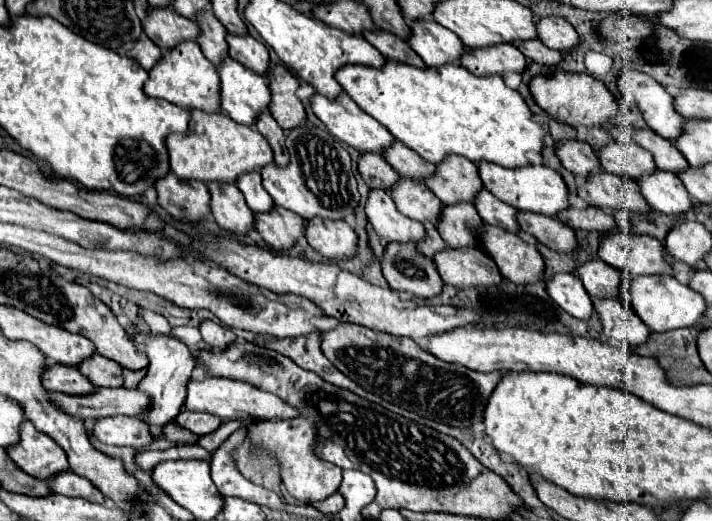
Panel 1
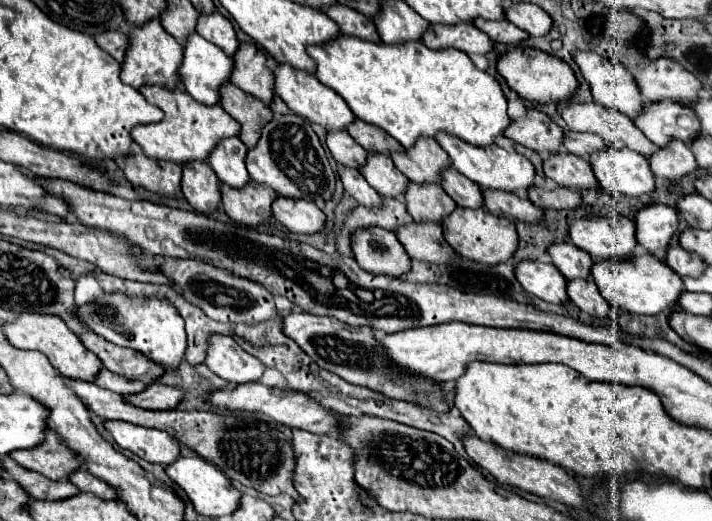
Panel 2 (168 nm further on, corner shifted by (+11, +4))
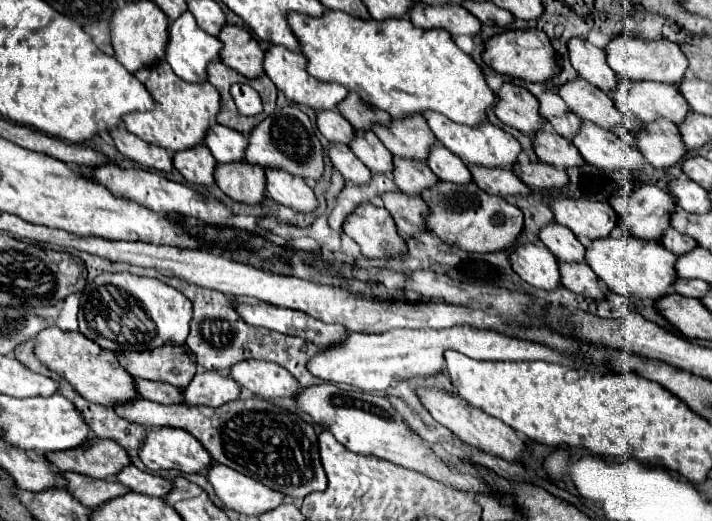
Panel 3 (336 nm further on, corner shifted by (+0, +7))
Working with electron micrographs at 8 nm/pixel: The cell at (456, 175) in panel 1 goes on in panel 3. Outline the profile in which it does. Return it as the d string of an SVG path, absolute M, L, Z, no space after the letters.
M404 117L404 121L392 119L392 125L372 125L372 131L392 155L418 161L426 161L430 147L436 143L424 117Z

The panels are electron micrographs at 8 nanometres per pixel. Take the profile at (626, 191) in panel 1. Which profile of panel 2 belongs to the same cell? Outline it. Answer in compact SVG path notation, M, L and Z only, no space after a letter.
M561 152L555 156L549 156L543 162L545 176L555 180L559 186L567 186L571 190L581 188L597 188L597 178L591 170L591 164L585 158L573 156L569 152Z

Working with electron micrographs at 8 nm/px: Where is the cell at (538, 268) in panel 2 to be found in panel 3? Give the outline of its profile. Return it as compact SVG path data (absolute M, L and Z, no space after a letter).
M524 243L516 247L510 255L512 269L530 285L538 289L556 289L560 285L560 273L556 257L544 247L536 243Z

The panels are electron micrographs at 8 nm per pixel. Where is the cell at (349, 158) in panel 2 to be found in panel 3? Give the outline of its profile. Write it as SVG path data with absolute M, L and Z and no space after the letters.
M336 109L316 111L316 127L332 143L348 145L348 141L352 141L354 137L352 125L340 113L336 113Z

